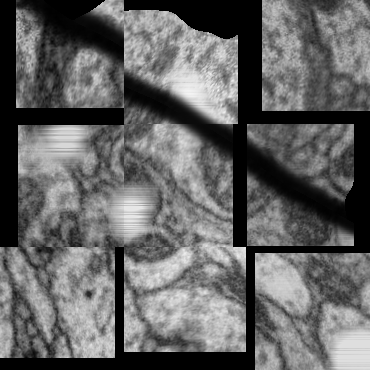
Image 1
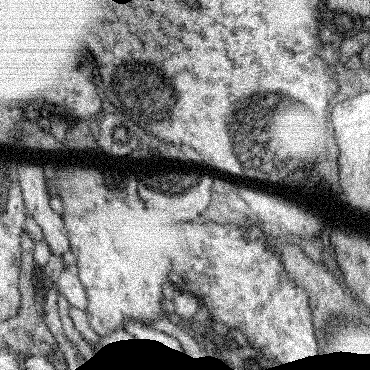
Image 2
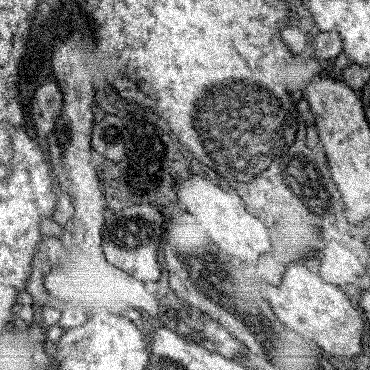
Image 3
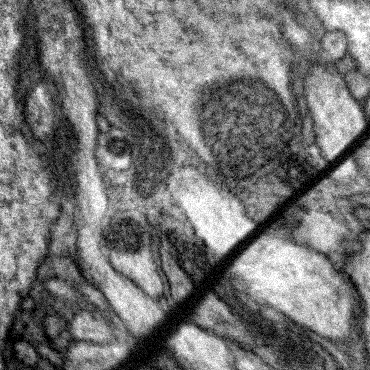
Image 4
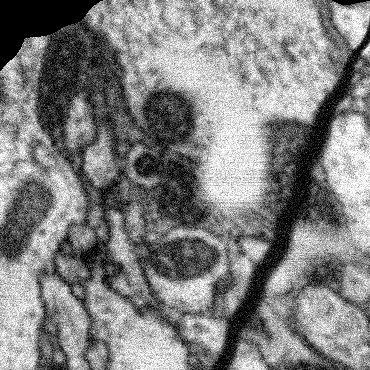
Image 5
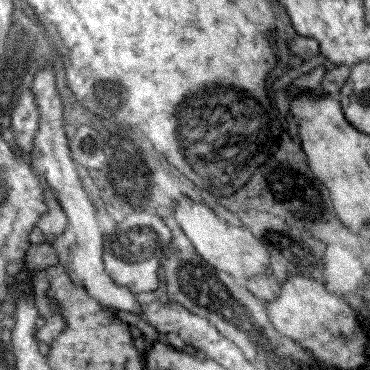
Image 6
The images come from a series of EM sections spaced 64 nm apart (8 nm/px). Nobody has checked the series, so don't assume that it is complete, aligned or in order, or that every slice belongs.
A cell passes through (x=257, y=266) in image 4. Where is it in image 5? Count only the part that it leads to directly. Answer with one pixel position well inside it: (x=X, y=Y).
(x=339, y=330)

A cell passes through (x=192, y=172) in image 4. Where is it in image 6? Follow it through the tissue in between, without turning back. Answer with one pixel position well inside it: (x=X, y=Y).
(x=233, y=251)

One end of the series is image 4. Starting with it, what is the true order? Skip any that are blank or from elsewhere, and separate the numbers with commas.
4, 3, 6, 5, 1, 2

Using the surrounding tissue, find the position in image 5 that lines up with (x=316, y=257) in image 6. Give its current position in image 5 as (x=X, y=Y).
(x=322, y=265)

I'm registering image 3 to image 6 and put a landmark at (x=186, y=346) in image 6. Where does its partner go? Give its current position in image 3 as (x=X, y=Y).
(x=196, y=341)

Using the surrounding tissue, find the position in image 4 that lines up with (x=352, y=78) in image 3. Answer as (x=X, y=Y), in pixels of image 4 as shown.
(x=358, y=86)

